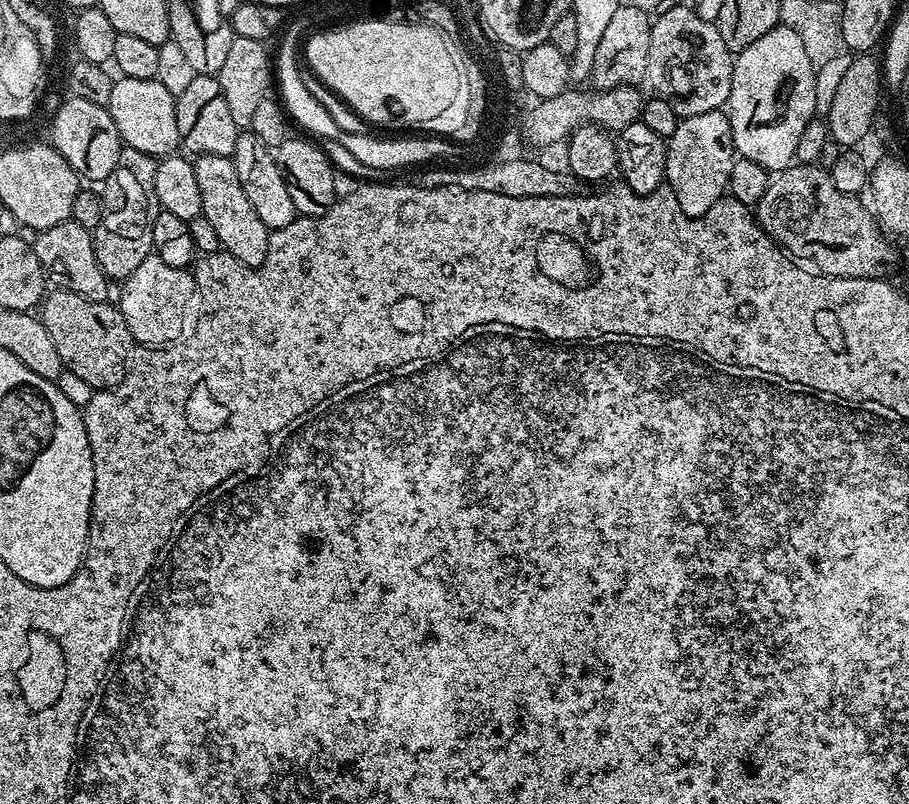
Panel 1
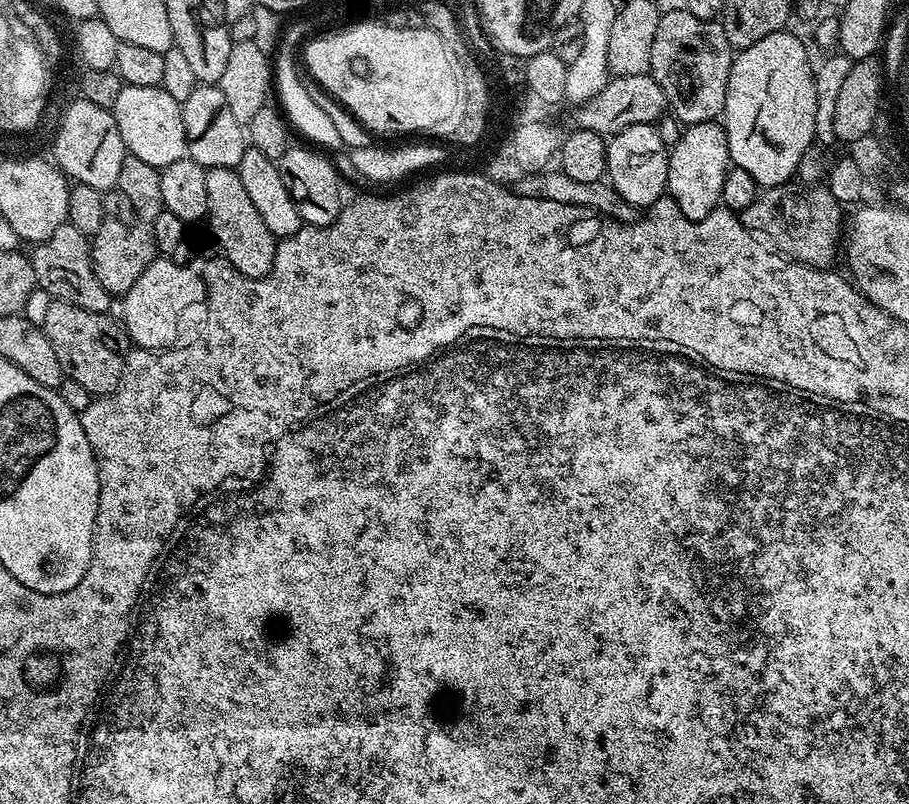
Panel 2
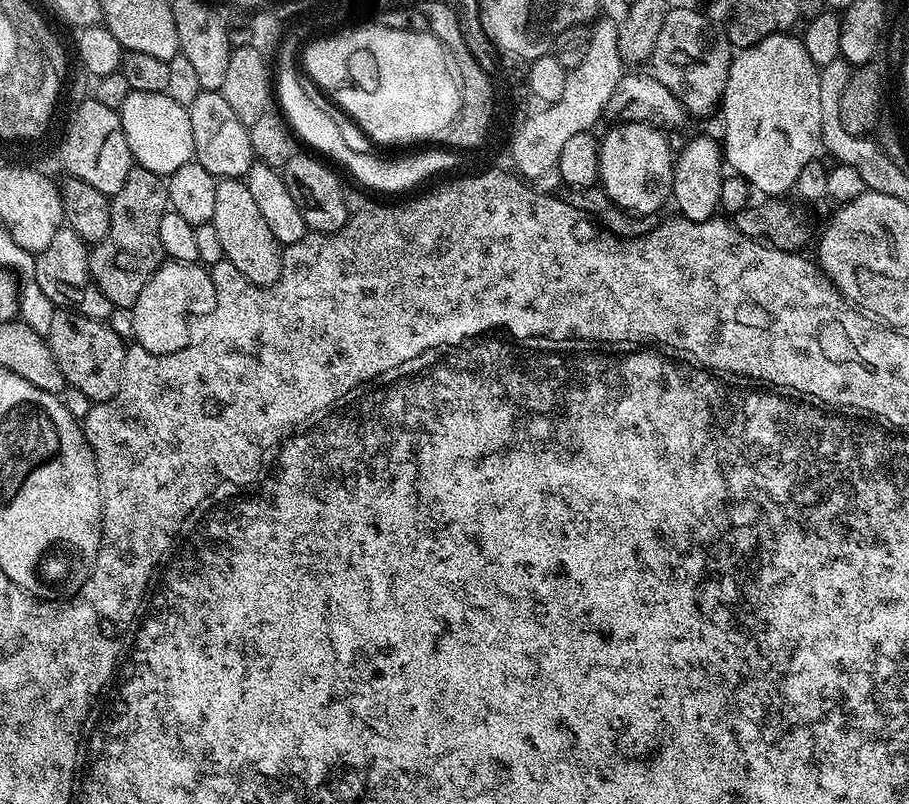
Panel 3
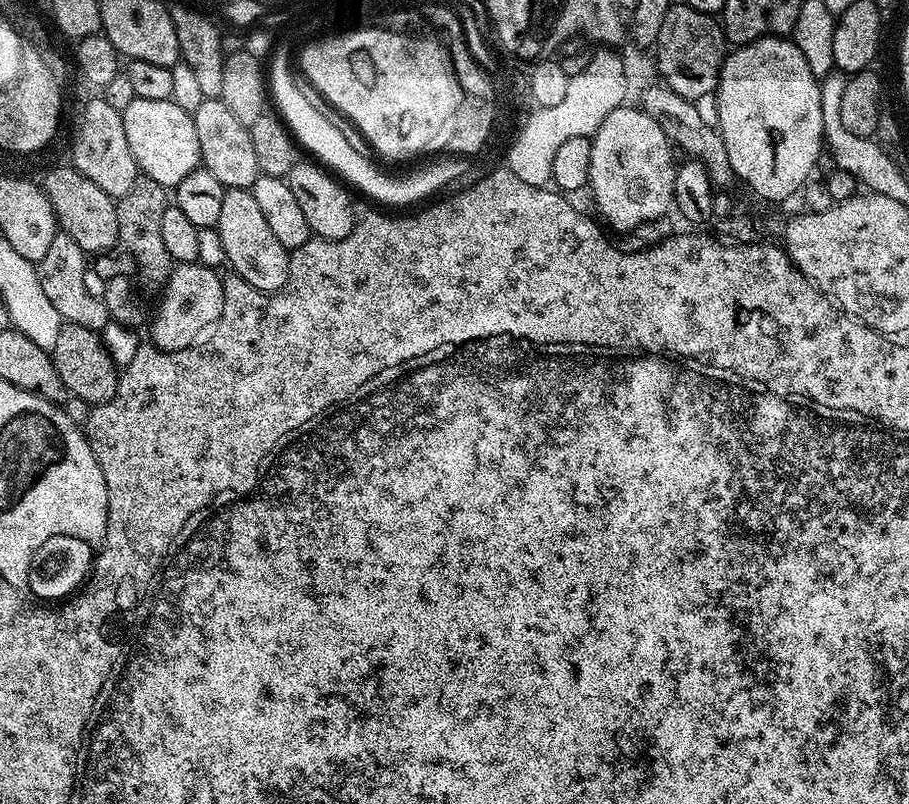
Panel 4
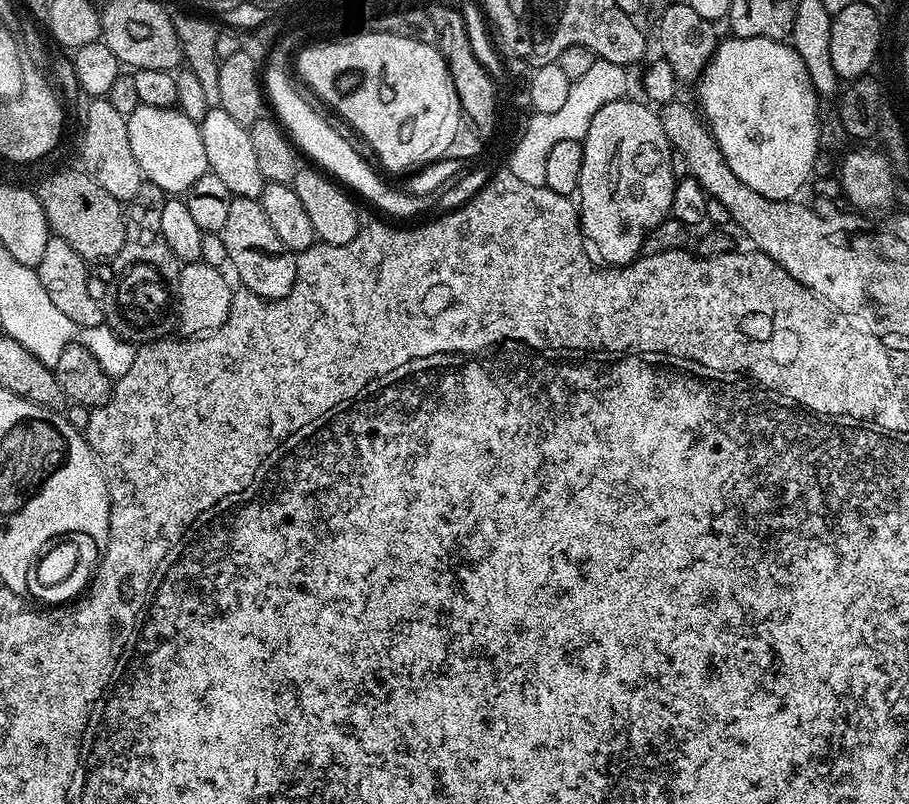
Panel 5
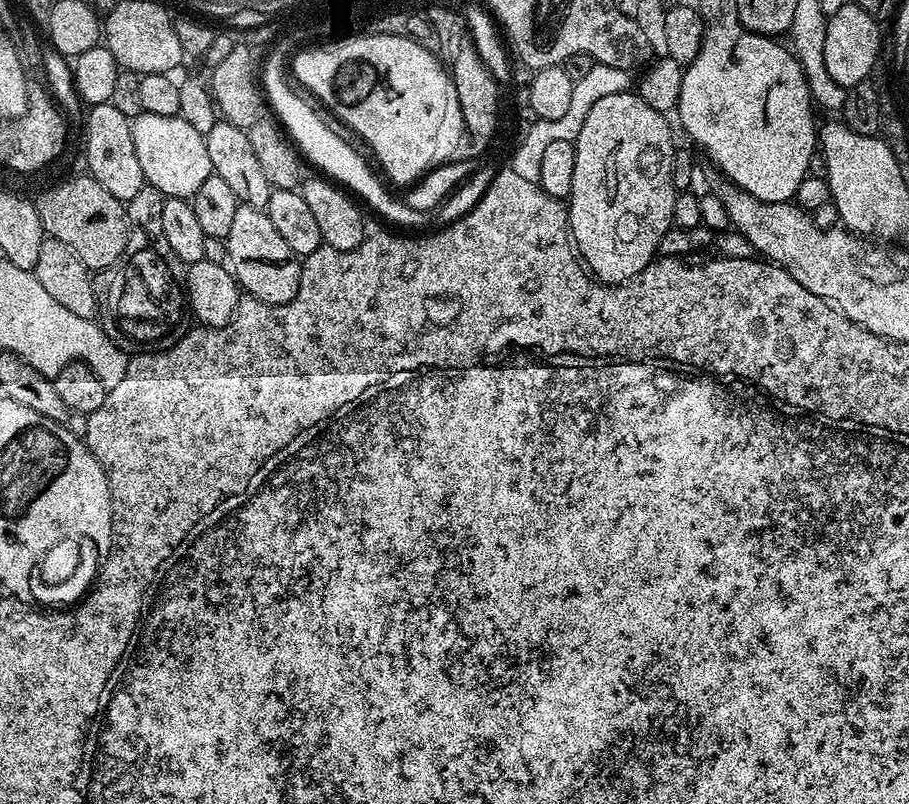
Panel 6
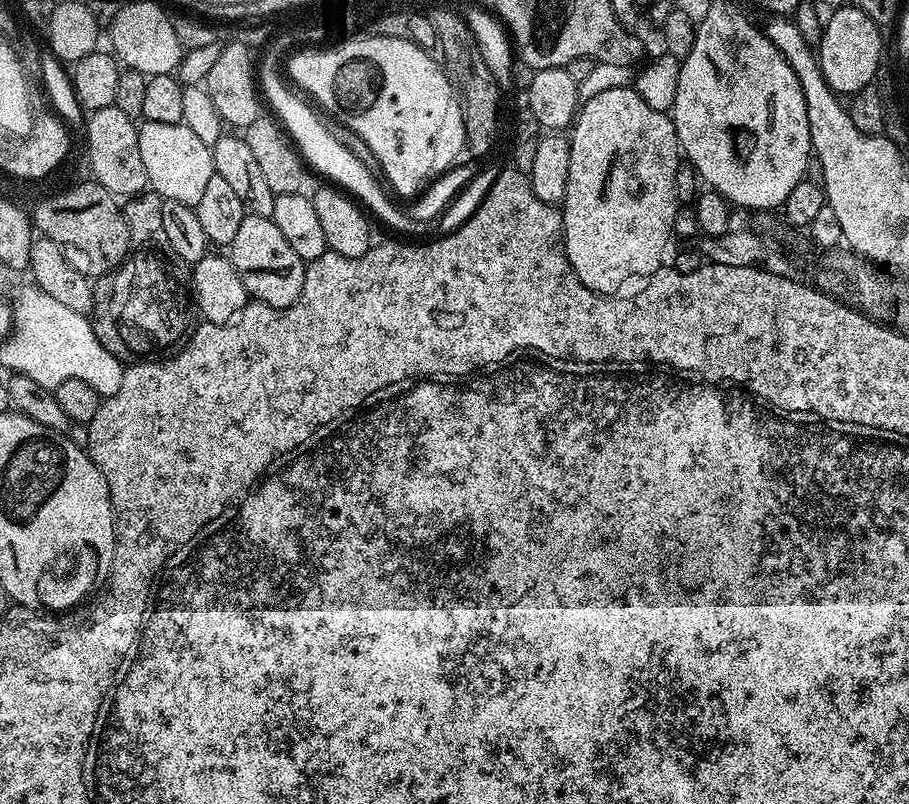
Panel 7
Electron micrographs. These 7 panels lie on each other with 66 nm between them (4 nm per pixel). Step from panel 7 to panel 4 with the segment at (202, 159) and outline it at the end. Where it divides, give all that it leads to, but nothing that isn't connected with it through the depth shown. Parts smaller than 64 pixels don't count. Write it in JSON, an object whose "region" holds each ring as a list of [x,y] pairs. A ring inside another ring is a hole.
{"region":[[[136,98],[126,106],[122,114],[126,126],[126,142],[130,142],[130,154],[134,154],[136,167],[141,173],[164,188],[175,189],[186,174],[201,167],[198,130],[194,130],[192,113],[182,110],[174,101],[153,102]]]}

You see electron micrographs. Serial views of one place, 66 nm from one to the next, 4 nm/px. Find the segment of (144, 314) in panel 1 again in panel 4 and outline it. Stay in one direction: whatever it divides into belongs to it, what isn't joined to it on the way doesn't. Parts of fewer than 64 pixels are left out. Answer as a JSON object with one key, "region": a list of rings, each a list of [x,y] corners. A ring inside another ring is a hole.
{"region":[[[204,262],[176,264],[159,293],[158,303],[150,316],[151,343],[163,352],[177,352],[192,347],[199,339],[198,334],[204,331],[207,333],[208,326],[219,321],[223,305],[224,281],[221,273],[207,268]]]}

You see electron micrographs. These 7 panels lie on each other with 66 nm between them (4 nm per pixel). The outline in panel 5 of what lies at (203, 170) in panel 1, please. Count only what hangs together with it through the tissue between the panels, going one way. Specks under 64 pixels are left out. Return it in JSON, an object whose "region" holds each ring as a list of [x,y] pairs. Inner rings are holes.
{"region":[[[241,196],[232,199],[226,226],[219,232],[218,240],[224,243],[224,252],[243,287],[267,300],[281,300],[290,294],[296,277],[296,256],[274,234],[259,200]]]}

